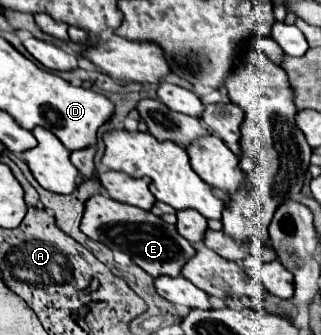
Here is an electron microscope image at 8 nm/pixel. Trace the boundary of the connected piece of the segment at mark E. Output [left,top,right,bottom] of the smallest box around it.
[80,194,194,278]

